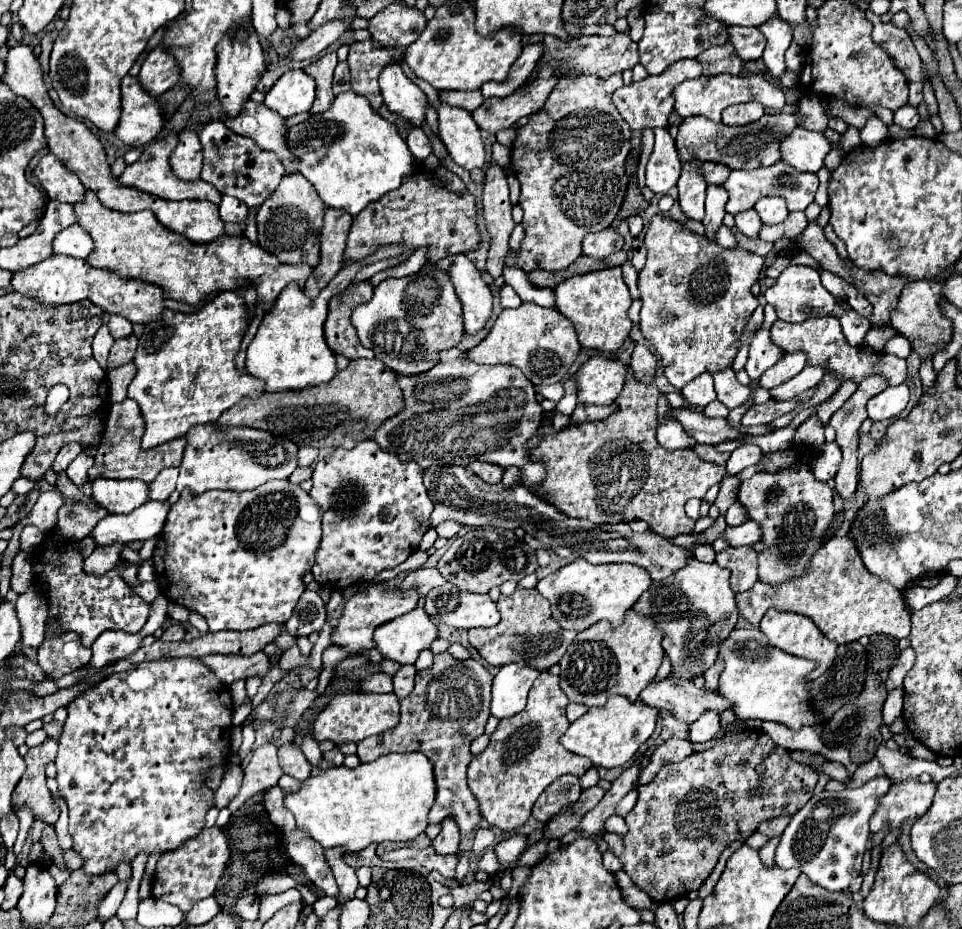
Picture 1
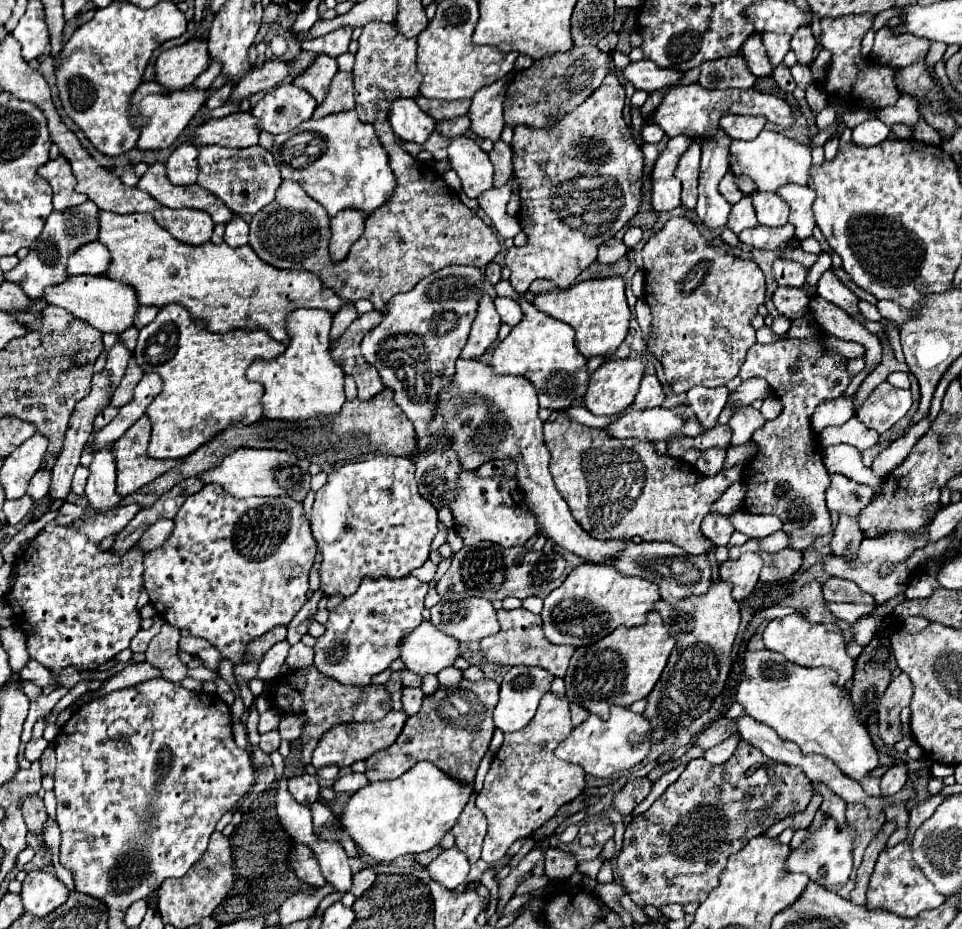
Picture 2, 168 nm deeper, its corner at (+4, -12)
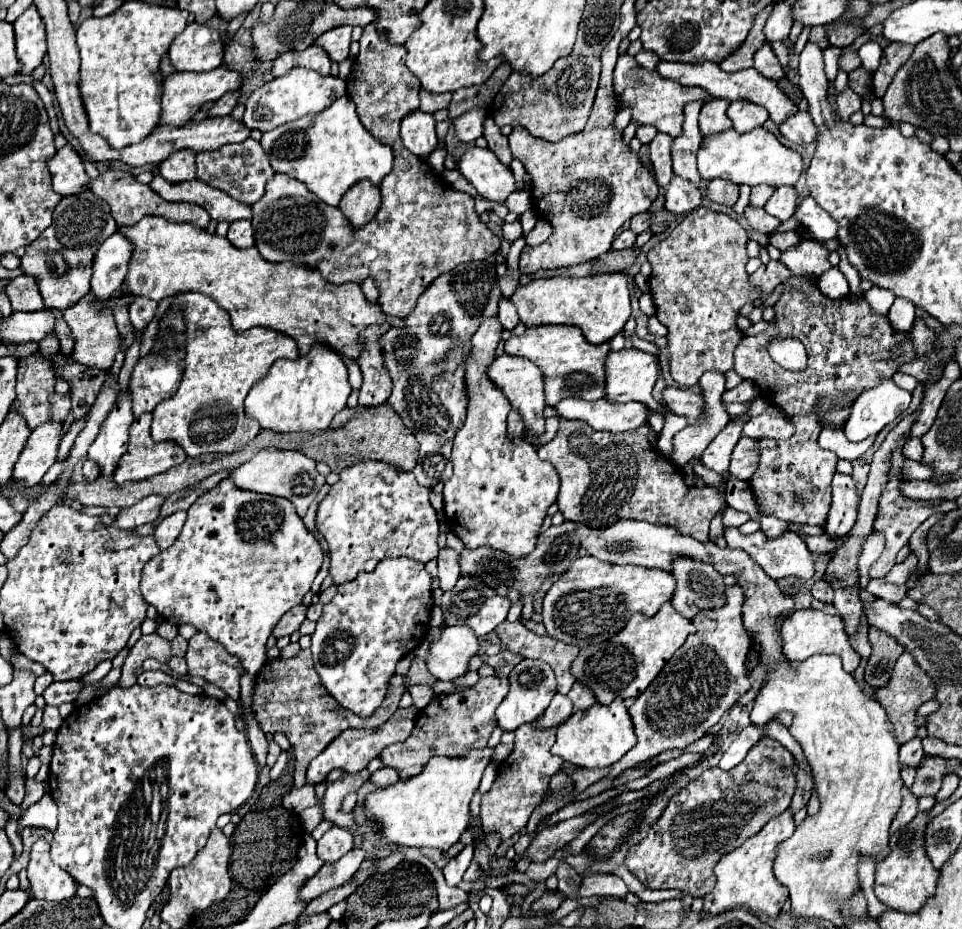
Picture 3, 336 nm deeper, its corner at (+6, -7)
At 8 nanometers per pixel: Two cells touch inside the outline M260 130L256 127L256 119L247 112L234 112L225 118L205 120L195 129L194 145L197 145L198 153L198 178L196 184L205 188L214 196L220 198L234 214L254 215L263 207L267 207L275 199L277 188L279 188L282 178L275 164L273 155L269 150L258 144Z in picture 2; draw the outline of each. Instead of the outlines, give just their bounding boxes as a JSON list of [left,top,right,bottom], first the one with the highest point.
[[194,112,259,149],[196,144,282,215]]

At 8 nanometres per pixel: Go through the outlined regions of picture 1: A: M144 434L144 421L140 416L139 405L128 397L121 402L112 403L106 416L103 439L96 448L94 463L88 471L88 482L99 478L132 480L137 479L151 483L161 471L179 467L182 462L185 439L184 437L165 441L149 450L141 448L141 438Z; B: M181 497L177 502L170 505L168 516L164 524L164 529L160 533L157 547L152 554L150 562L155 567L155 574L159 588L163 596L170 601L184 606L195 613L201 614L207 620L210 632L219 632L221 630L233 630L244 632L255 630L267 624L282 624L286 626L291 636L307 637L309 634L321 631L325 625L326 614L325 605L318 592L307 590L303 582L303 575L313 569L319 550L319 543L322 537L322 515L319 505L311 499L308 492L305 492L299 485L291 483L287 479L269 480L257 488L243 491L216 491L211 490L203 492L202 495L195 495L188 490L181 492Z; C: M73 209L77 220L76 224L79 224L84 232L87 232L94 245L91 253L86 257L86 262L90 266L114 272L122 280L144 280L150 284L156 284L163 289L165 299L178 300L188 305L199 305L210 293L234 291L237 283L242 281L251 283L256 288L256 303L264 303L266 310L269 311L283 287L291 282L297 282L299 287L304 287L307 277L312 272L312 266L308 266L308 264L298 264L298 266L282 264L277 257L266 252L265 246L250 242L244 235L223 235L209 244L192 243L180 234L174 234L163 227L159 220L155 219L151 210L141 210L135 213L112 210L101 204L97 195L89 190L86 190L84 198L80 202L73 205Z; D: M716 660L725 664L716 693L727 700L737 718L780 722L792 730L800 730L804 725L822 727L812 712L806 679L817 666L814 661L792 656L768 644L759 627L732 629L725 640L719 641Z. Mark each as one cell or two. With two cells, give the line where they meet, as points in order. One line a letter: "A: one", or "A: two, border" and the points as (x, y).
A: one
B: two, border (306, 589), (298, 598), (285, 624)
C: one
D: one

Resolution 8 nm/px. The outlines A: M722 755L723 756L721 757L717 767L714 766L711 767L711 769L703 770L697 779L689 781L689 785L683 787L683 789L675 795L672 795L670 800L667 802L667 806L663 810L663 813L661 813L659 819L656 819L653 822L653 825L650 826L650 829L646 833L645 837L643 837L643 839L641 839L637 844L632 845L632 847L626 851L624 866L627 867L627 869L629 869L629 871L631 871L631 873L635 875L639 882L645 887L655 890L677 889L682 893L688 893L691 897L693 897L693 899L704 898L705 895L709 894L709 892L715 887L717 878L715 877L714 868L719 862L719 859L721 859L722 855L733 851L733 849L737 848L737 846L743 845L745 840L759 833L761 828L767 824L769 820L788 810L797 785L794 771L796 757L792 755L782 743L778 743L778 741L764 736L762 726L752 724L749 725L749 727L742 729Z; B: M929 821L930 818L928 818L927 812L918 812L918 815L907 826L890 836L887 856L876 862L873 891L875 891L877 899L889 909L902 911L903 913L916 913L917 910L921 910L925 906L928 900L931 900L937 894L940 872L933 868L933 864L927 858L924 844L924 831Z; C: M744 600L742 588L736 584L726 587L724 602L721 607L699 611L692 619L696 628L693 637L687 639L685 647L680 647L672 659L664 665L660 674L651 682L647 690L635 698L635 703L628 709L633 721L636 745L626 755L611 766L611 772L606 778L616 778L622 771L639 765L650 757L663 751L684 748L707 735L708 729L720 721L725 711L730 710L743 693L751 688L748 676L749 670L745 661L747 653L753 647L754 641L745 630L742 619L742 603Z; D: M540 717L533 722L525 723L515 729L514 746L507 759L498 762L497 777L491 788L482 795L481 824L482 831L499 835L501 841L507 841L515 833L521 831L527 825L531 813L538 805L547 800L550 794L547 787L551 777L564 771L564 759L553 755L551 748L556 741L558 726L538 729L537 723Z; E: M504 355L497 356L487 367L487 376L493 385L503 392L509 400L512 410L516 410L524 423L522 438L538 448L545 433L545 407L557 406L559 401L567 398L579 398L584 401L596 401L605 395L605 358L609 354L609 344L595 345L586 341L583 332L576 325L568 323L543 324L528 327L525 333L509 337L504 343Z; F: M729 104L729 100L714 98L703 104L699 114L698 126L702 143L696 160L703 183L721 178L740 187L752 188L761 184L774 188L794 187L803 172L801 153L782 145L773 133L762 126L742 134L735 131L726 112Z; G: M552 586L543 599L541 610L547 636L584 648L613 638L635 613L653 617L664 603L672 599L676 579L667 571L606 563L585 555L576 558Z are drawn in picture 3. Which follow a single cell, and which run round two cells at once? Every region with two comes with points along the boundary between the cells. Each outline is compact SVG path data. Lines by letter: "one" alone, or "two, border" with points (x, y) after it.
A: two, border (764, 736), (736, 765), (728, 769), (720, 768), (718, 765)
B: one
C: one
D: one
E: two, border (505, 354), (524, 356), (539, 369), (543, 377), (543, 395), (546, 404)
F: two, border (732, 128), (717, 132), (702, 138)
G: one

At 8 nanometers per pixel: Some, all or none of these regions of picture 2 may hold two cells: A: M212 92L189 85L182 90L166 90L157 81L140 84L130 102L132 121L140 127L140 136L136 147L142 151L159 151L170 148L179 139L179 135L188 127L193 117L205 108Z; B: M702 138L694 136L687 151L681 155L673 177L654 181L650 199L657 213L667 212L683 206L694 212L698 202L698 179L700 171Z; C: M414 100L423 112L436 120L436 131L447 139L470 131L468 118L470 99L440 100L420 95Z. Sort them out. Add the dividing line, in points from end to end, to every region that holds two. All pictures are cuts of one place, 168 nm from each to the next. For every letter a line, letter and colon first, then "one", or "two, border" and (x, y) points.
A: one
B: two, border (674, 174), (681, 185), (680, 199), (682, 204)
C: two, border (467, 115), (458, 115), (436, 121)

